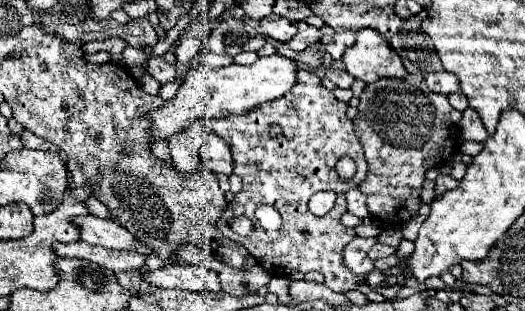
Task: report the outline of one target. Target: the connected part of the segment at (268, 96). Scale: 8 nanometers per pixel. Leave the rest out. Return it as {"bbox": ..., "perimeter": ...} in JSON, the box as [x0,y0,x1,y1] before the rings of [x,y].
{"bbox":[145,53,297,141],"perimeter":[[[277,53],[271,57],[259,57],[253,65],[233,63],[233,65],[221,67],[221,69],[197,65],[183,75],[181,85],[177,89],[177,95],[173,99],[169,99],[157,111],[151,111],[145,115],[151,121],[149,137],[151,137],[151,141],[167,141],[173,133],[189,129],[191,123],[201,119],[203,115],[243,115],[243,113],[249,113],[251,109],[255,109],[263,103],[269,103],[273,99],[283,97],[297,79],[295,69],[297,69],[295,61],[281,57]]]}

